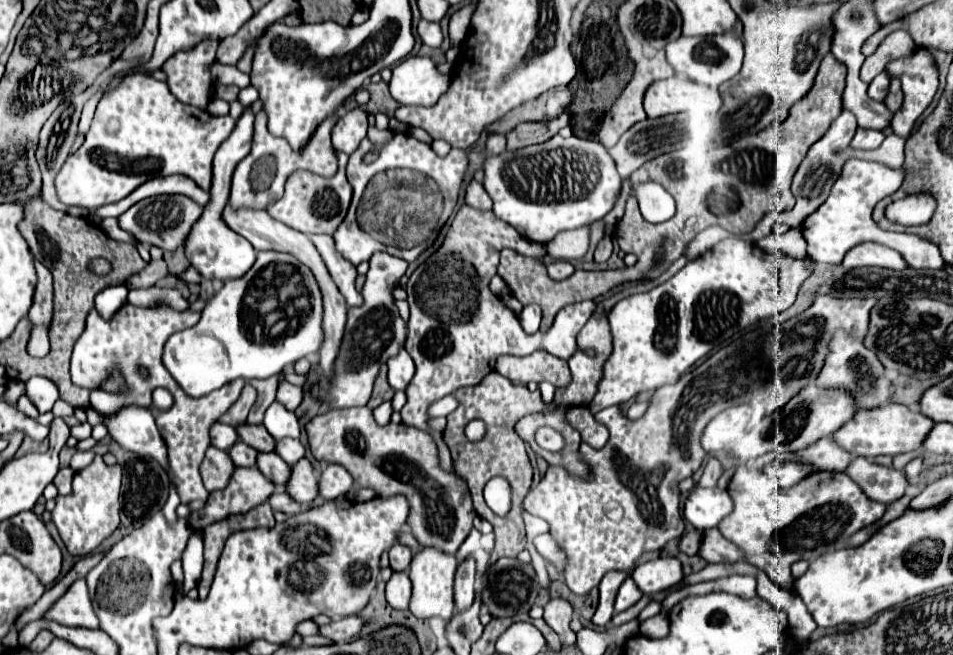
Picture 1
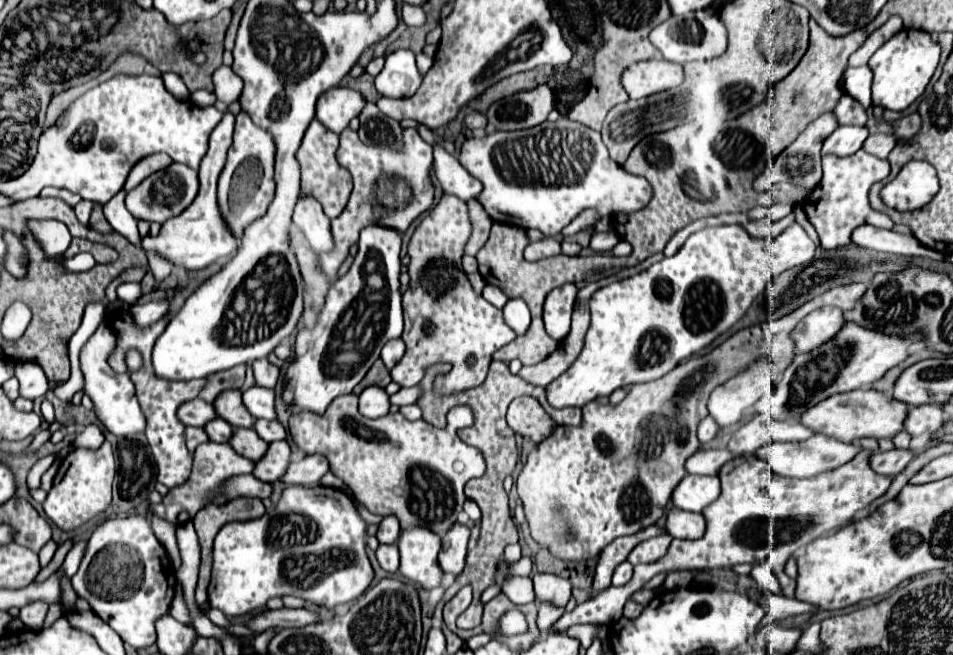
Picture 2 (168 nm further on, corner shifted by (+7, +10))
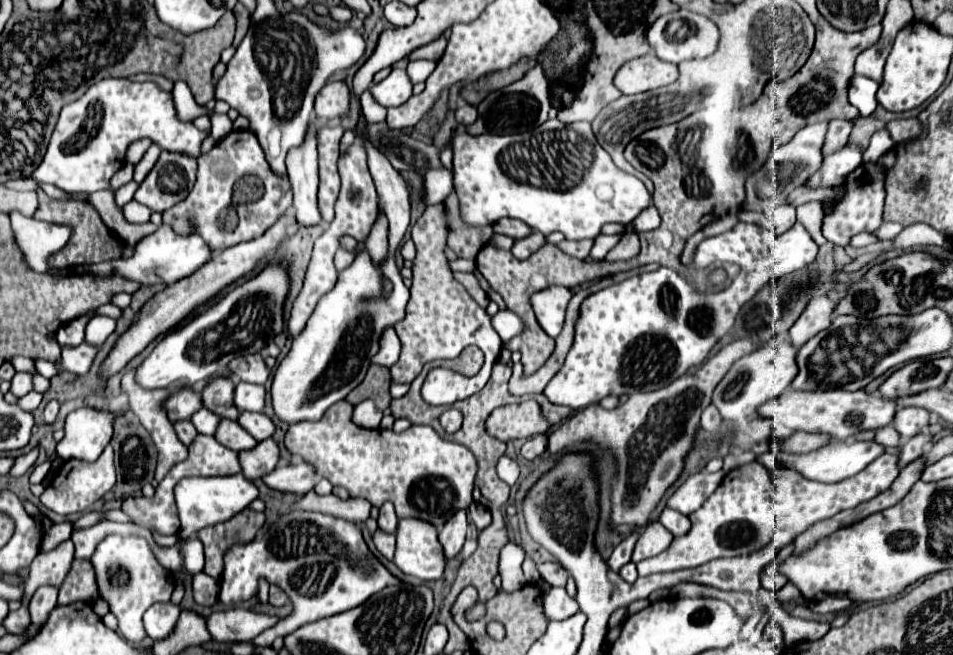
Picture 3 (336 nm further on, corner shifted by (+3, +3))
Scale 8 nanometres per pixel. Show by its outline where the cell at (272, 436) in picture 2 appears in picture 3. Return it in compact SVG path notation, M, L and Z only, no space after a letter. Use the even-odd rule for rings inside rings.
M244 410L238 416L238 424L248 434L252 434L258 442L266 440L266 438L270 438L274 434L274 424L272 424L272 420L264 412L248 412L248 410Z

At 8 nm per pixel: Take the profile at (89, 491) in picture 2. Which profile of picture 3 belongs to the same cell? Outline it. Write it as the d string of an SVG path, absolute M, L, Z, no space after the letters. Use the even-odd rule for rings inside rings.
M106 446L104 452L96 462L86 462L86 460L66 460L52 484L44 490L40 496L40 502L58 514L72 514L72 512L82 512L88 506L92 506L98 498L102 498L116 482L116 468L114 468L114 452L112 446Z

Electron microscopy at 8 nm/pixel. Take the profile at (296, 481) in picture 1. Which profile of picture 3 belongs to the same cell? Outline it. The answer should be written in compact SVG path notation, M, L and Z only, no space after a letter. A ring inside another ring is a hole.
M266 438L266 440L258 442L254 446L254 450L252 448L250 450L240 450L240 454L238 454L242 474L248 480L262 478L262 474L268 474L270 470L274 470L278 458L280 458L278 444L272 438Z

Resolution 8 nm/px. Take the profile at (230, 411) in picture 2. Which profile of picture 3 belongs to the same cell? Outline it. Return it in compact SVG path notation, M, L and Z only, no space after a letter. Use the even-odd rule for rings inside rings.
M216 376L212 378L204 390L202 390L202 404L212 410L214 414L218 414L220 418L230 418L236 420L238 418L238 408L234 406L234 380L226 378L226 376Z

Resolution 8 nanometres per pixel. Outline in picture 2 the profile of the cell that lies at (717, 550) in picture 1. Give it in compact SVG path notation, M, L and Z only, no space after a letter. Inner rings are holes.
M672 509L666 517L666 531L674 539L702 539L706 533L706 519L702 513L688 513Z

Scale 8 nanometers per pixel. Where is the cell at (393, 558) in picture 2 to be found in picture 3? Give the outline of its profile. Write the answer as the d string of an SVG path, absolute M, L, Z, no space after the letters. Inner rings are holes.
M380 528L374 532L374 544L376 544L376 548L388 558L388 560L392 560L394 558L394 534L388 534L388 532L382 532Z

